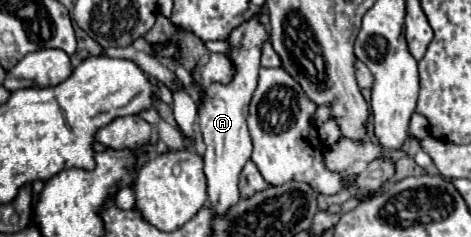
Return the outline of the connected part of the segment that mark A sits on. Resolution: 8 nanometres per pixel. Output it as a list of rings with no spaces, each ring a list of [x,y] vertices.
[[[258,16],[244,22],[236,30],[230,32],[228,42],[232,44],[230,58],[238,70],[230,84],[212,84],[204,98],[198,104],[198,124],[202,130],[202,138],[206,144],[204,152],[204,174],[208,178],[208,208],[214,216],[224,216],[228,208],[232,208],[240,200],[238,180],[244,164],[252,154],[252,140],[246,126],[248,104],[256,90],[258,70],[260,70],[260,46],[268,40],[268,32],[258,22]]]

